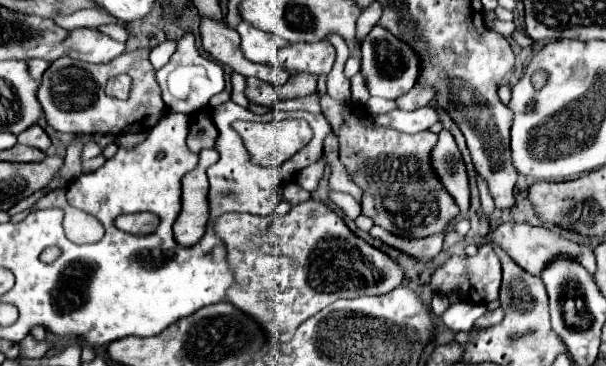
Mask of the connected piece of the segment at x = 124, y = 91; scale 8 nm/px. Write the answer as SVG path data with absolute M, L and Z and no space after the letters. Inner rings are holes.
M118 75L114 79L110 79L110 83L106 85L106 95L116 97L116 99L126 99L130 91L130 77L128 75Z

